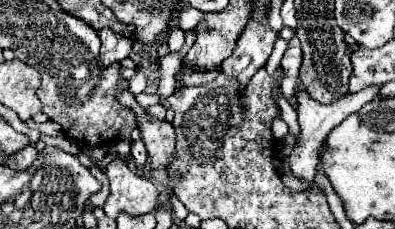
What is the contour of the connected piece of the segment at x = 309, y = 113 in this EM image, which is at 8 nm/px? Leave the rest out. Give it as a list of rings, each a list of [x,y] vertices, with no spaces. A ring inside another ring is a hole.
[[[369,85],[357,93],[347,93],[343,99],[335,101],[335,103],[329,103],[329,105],[321,105],[317,101],[313,101],[311,97],[307,97],[307,93],[301,89],[301,93],[297,95],[299,99],[299,107],[297,107],[297,113],[299,113],[299,125],[301,125],[301,137],[293,149],[293,153],[289,155],[289,163],[291,163],[291,171],[299,177],[299,179],[305,179],[309,183],[313,183],[313,177],[315,177],[315,167],[317,167],[317,151],[319,147],[323,145],[325,137],[329,135],[329,131],[333,127],[337,127],[345,117],[349,117],[351,113],[357,113],[365,103],[369,103],[371,99],[375,99],[379,95],[379,85]]]

